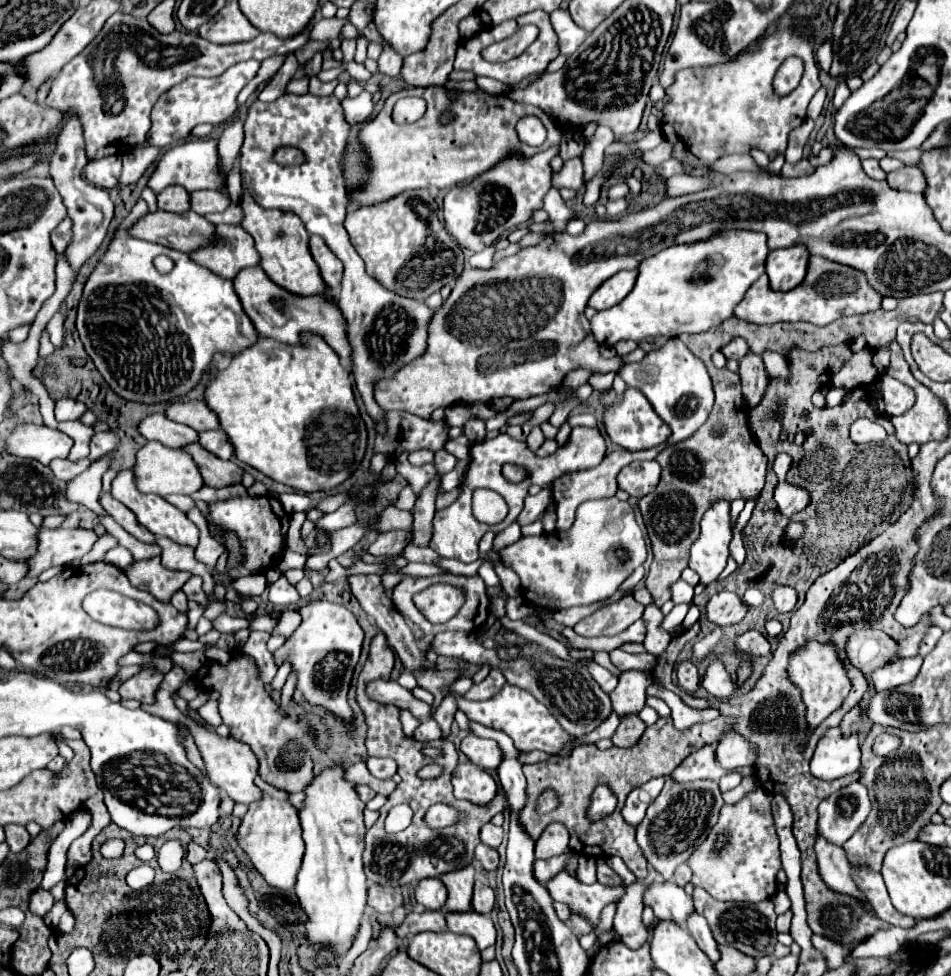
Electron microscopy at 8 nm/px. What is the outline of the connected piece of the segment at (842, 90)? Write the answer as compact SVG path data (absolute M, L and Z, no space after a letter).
M841 81L835 89L835 95L832 100L833 105L836 110L838 110L846 99L851 95L851 90L848 88L847 84L844 81Z

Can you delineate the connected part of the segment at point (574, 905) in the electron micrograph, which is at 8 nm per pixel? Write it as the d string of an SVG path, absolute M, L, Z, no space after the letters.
M562 873L562 875L556 875L556 879L552 879L552 883L548 883L548 891L554 901L566 903L572 909L572 913L586 917L590 921L592 929L596 931L596 927L600 923L600 911L608 903L618 901L626 893L626 887L624 885L608 887L602 883L582 885L568 873Z

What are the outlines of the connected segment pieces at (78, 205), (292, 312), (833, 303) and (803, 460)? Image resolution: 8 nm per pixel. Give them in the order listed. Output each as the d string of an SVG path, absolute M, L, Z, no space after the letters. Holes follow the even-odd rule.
M66 115L64 119L64 127L56 139L56 151L50 157L50 175L56 183L56 189L60 191L64 205L68 207L68 217L74 221L74 239L66 249L66 257L74 269L74 273L78 273L80 265L96 253L96 249L100 247L100 243L106 237L110 219L114 215L114 205L108 197L108 193L96 185L90 185L84 177L82 171L84 165L88 163L86 155L84 155L84 139L80 135L80 123L76 123L76 119L72 119L72 115Z
M262 267L242 269L242 273L234 279L234 289L244 305L244 311L248 311L248 317L252 319L256 331L260 331L262 337L270 337L288 345L300 345L300 333L314 333L322 337L340 355L342 363L350 363L348 359L352 359L352 347L348 343L348 323L338 303L332 303L326 293L310 297L292 295L290 291L284 291L272 279L268 279Z
M810 255L808 271L800 287L788 293L776 293L768 287L766 275L762 275L738 303L734 315L742 321L756 325L774 325L780 321L808 321L814 325L828 325L840 317L862 315L882 307L882 295L868 283L866 275L854 267L824 259L820 255Z
M850 345L824 347L818 353L792 351L792 359L788 359L792 379L788 383L780 379L770 379L764 401L748 413L748 424L760 449L768 455L770 465L768 465L766 485L758 495L754 513L742 531L746 561L742 567L730 573L728 579L734 583L732 587L736 593L744 593L748 587L762 589L766 593L764 605L770 601L770 607L766 609L764 605L748 607L748 613L740 623L724 627L724 639L712 653L712 657L720 657L720 661L726 665L726 671L730 673L735 683L737 683L736 669L740 661L734 655L734 639L750 629L766 633L764 625L768 621L768 615L772 615L774 607L770 593L782 585L794 587L798 594L797 610L805 600L806 591L820 575L834 569L846 557L856 553L862 545L872 541L872 537L880 535L904 511L908 511L914 499L916 485L910 467L908 447L892 435L894 425L865 402L867 387L859 386L851 389L843 402L832 408L816 409L810 403L814 391L824 381L830 381L830 377L836 371L840 371L840 367L850 357L852 357ZM804 411L810 411L806 419L802 419ZM863 417L878 422L886 431L890 431L888 439L882 443L866 443L866 445L854 443L848 437L848 427L856 419ZM780 431L788 433L786 441L778 439ZM782 451L792 457L792 467L786 479L790 483L798 483L810 493L810 505L798 515L794 515L794 519L806 523L806 533L794 545L794 549L784 549L782 545L782 533L786 521L772 497L776 487L776 473L772 471L772 463L774 457Z

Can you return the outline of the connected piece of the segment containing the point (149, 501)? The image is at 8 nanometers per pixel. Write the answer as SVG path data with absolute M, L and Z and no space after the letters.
M124 469L116 475L116 479L112 481L112 495L122 501L136 517L138 521L148 529L152 531L154 535L162 535L162 537L170 537L174 539L176 543L180 545L192 545L196 547L198 545L198 527L186 517L186 513L182 513L180 509L176 509L174 505L170 505L164 497L160 495L146 495L146 493L140 493L136 489L136 477L134 477L134 469Z

